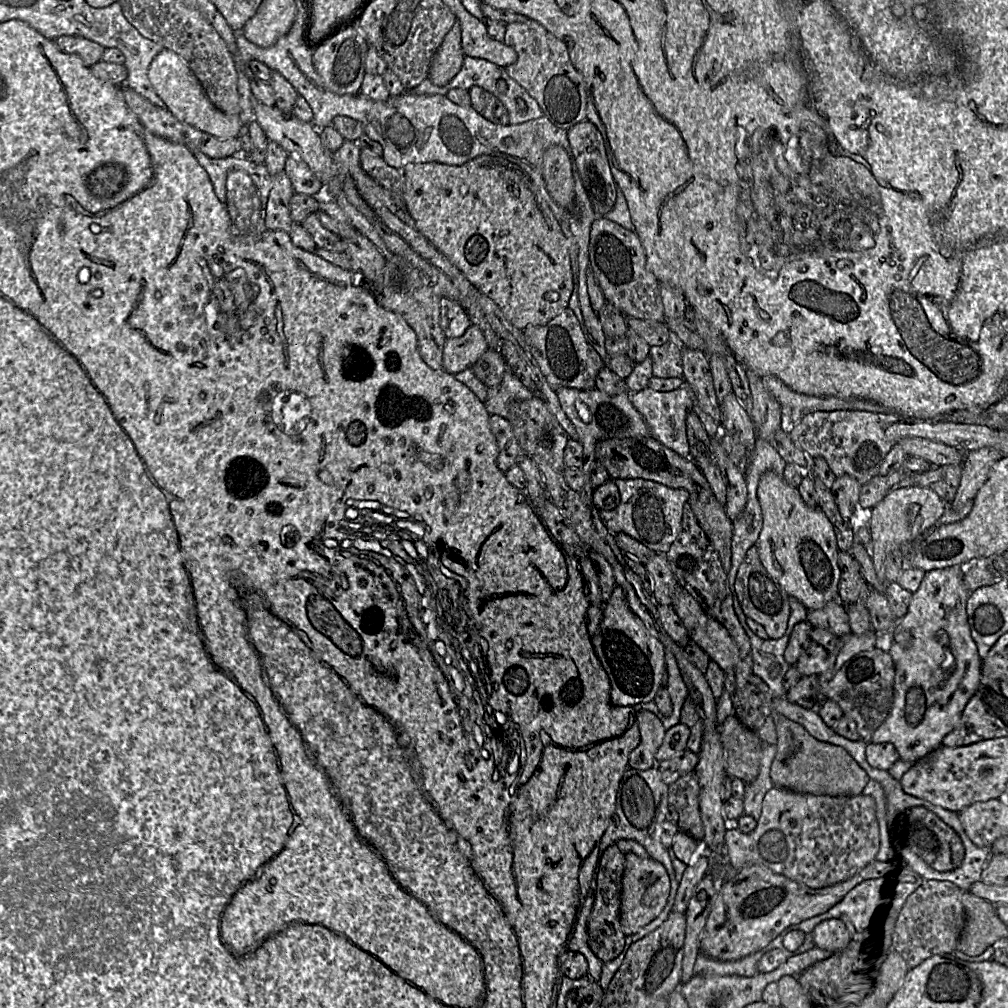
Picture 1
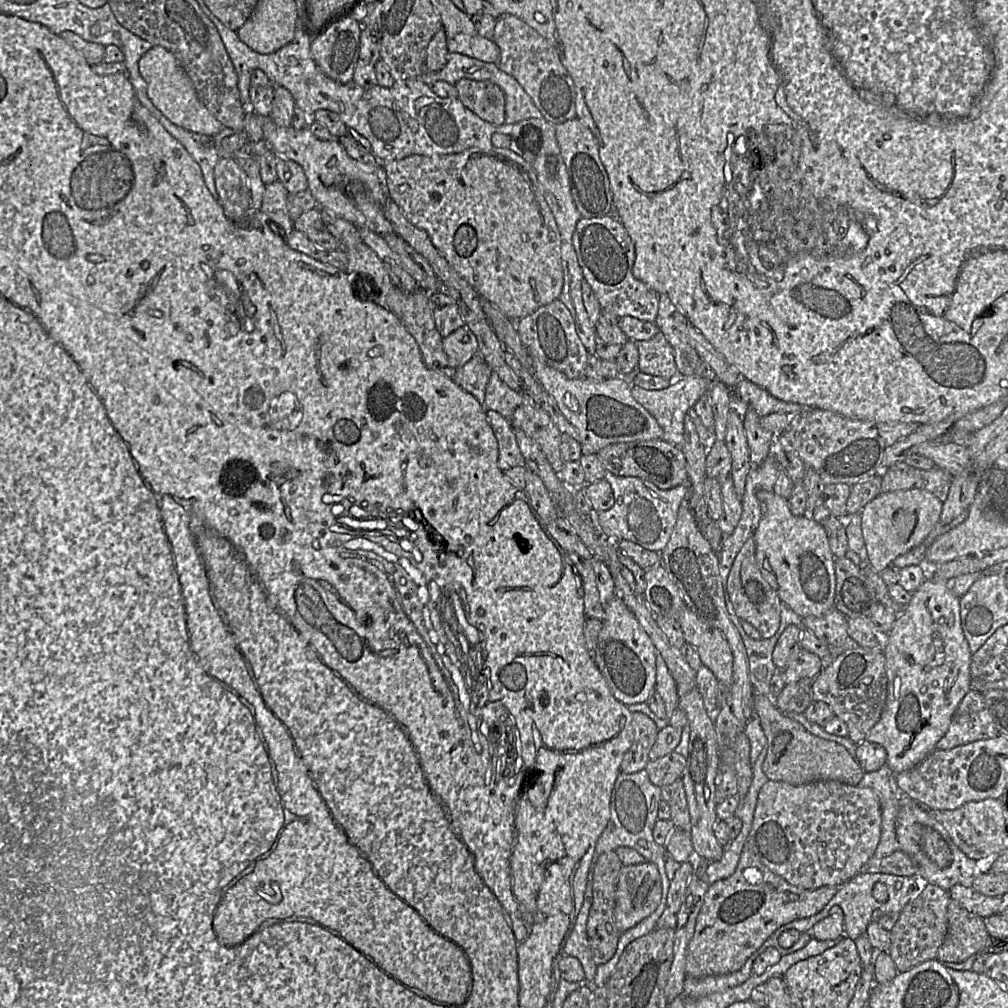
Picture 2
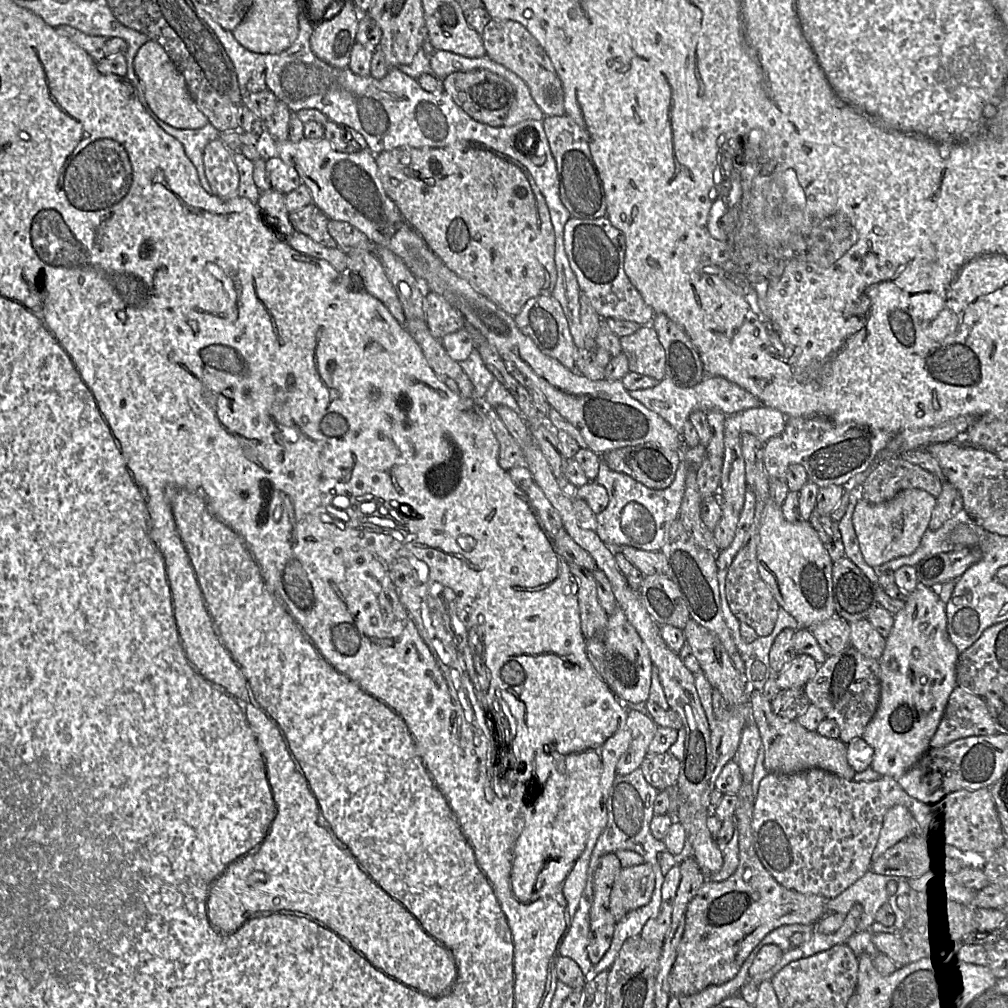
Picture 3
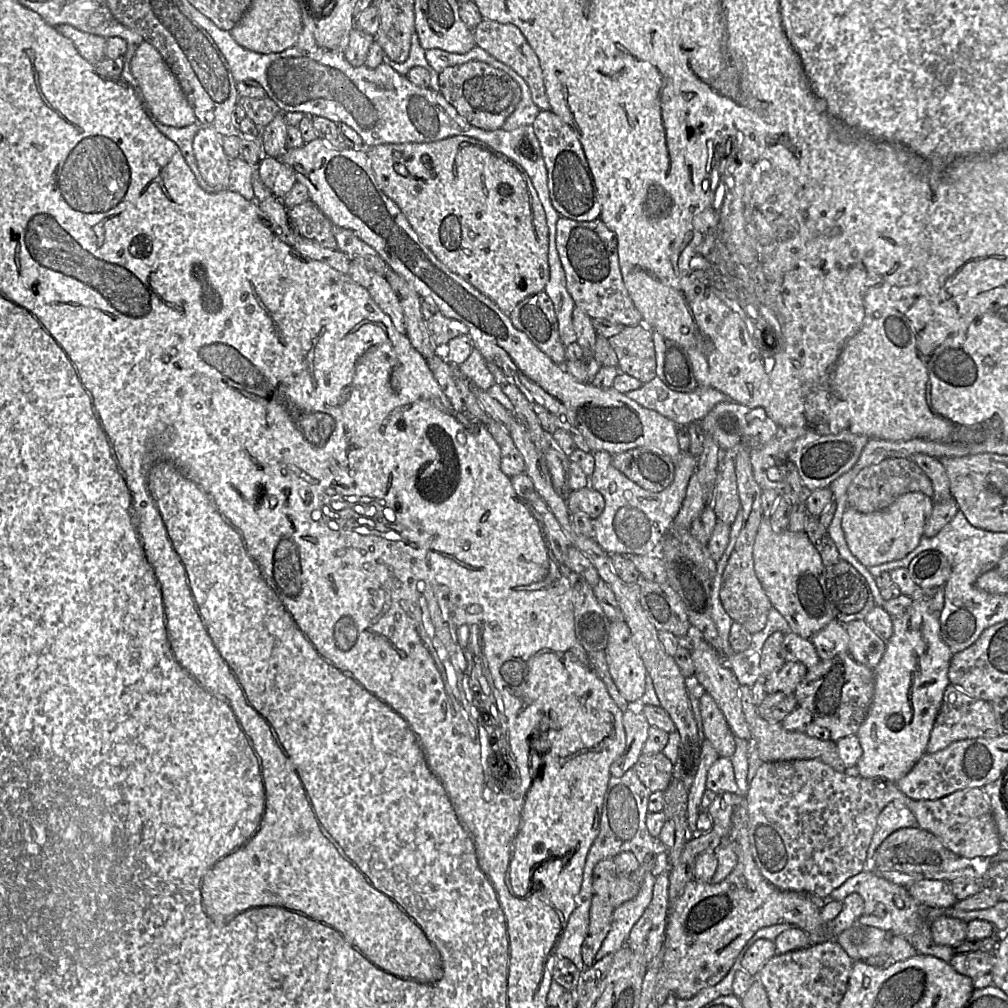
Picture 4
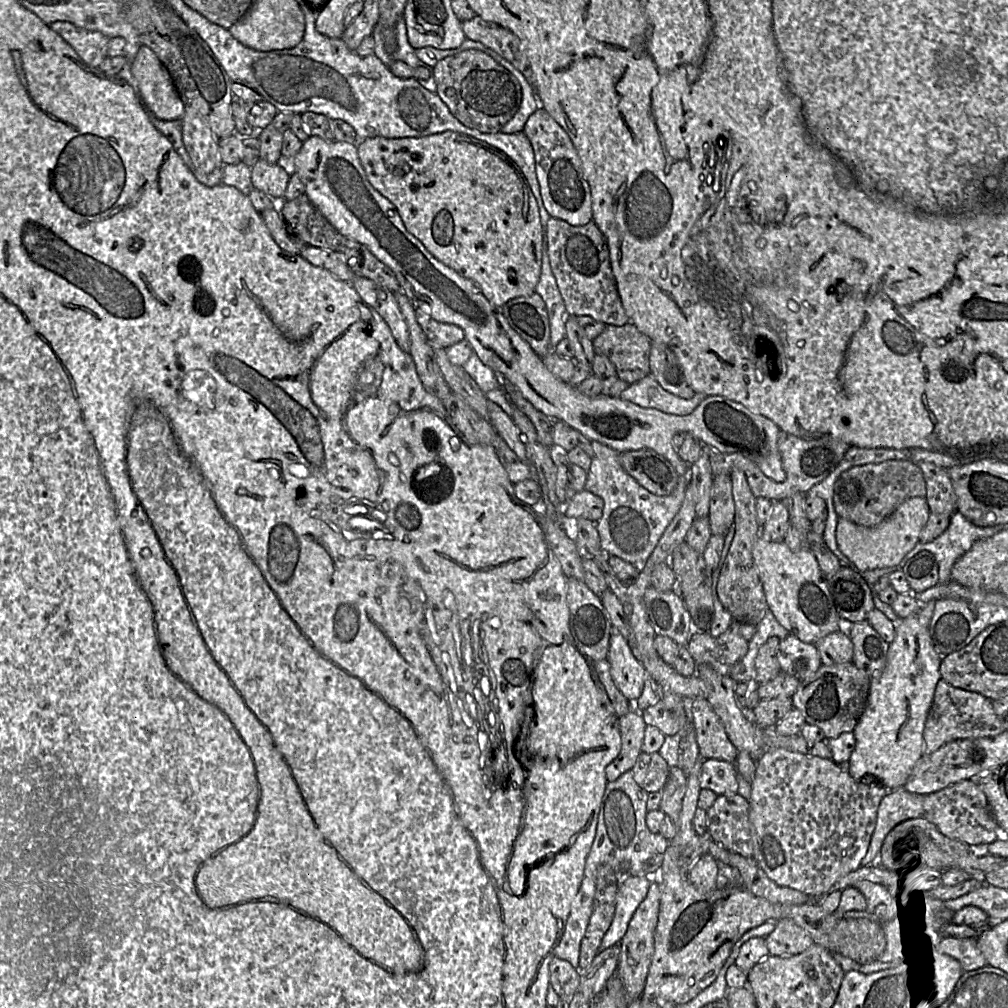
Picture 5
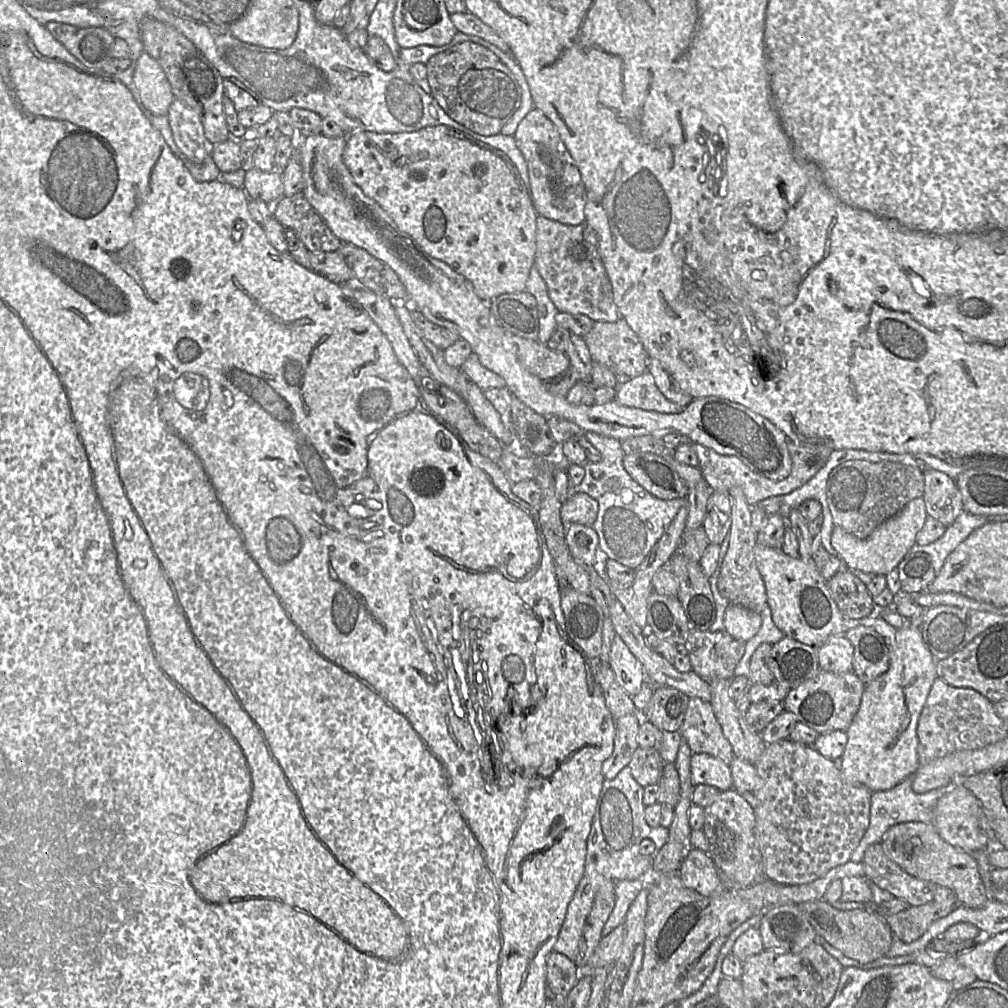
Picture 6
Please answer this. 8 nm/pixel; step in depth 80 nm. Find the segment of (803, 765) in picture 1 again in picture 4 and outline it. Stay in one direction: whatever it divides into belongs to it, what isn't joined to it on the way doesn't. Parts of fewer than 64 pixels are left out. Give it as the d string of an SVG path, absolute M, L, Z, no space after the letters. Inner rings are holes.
M741 685L739 693L743 712L752 734L752 741L763 762L817 759L840 773L845 772L847 767L839 756L835 741L820 740L808 736L805 732L788 731L782 727L781 723L766 721L760 716L758 706L753 703L751 688L749 685Z

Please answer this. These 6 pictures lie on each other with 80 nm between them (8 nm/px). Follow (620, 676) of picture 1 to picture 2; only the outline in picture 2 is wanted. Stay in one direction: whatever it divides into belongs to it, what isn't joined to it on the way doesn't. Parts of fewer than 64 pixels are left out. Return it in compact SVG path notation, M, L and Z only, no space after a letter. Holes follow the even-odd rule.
M615 595L605 607L595 663L613 696L624 705L647 702L655 691L657 650L622 598Z

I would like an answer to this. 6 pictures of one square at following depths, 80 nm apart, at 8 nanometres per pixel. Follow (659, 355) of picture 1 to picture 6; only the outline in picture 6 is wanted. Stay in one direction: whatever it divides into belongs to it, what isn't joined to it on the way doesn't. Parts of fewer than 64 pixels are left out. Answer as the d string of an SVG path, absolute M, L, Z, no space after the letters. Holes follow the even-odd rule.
M620 318L614 322L595 321L592 329L583 336L593 363L607 366L615 375L618 385L624 384L647 371L648 354L637 334Z

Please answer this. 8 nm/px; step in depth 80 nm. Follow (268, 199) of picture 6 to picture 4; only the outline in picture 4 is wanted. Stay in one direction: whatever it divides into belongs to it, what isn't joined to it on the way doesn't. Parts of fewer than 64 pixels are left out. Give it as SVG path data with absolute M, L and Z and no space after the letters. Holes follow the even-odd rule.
M264 157L255 169L261 181L280 199L285 197L297 182L293 170L280 158Z

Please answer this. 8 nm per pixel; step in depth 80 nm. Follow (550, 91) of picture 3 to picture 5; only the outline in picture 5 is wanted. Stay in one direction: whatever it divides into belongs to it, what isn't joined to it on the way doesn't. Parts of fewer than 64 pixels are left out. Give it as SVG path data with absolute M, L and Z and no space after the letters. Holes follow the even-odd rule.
M479 15L462 22L466 38L478 41L511 62L534 88L534 76L520 39L509 29Z

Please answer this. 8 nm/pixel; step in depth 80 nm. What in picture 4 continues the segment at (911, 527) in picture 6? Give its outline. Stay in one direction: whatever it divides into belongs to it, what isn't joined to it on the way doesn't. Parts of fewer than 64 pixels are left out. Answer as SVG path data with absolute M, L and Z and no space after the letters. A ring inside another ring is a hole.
M908 492L877 512L864 514L847 508L841 522L846 543L852 554L866 567L900 560L918 546L933 506L931 497L921 492Z

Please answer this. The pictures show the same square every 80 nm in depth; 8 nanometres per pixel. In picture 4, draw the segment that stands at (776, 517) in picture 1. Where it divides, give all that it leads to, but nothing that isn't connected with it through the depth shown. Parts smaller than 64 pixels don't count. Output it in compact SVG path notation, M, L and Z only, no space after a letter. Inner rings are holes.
M763 516L753 547L754 571L772 607L788 622L792 632L811 639L835 620L826 587L826 567L807 533L775 531L770 518Z

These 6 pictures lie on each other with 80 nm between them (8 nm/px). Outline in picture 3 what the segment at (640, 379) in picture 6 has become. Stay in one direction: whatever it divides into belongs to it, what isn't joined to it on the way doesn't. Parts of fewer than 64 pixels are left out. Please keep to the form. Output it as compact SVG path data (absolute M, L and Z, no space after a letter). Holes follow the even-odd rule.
M706 375L699 384L687 388L678 387L670 379L664 378L654 387L629 391L629 394L646 408L661 416L680 436L683 433L685 423L689 420L691 413L695 411L706 413L716 411L728 416L763 406L753 394L720 376Z

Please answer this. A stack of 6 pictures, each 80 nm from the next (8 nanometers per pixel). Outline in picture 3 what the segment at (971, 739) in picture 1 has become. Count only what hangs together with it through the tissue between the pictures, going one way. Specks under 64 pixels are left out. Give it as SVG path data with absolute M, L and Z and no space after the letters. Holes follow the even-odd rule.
M959 685L952 691L937 731L930 741L931 749L971 736L998 734L984 698Z

